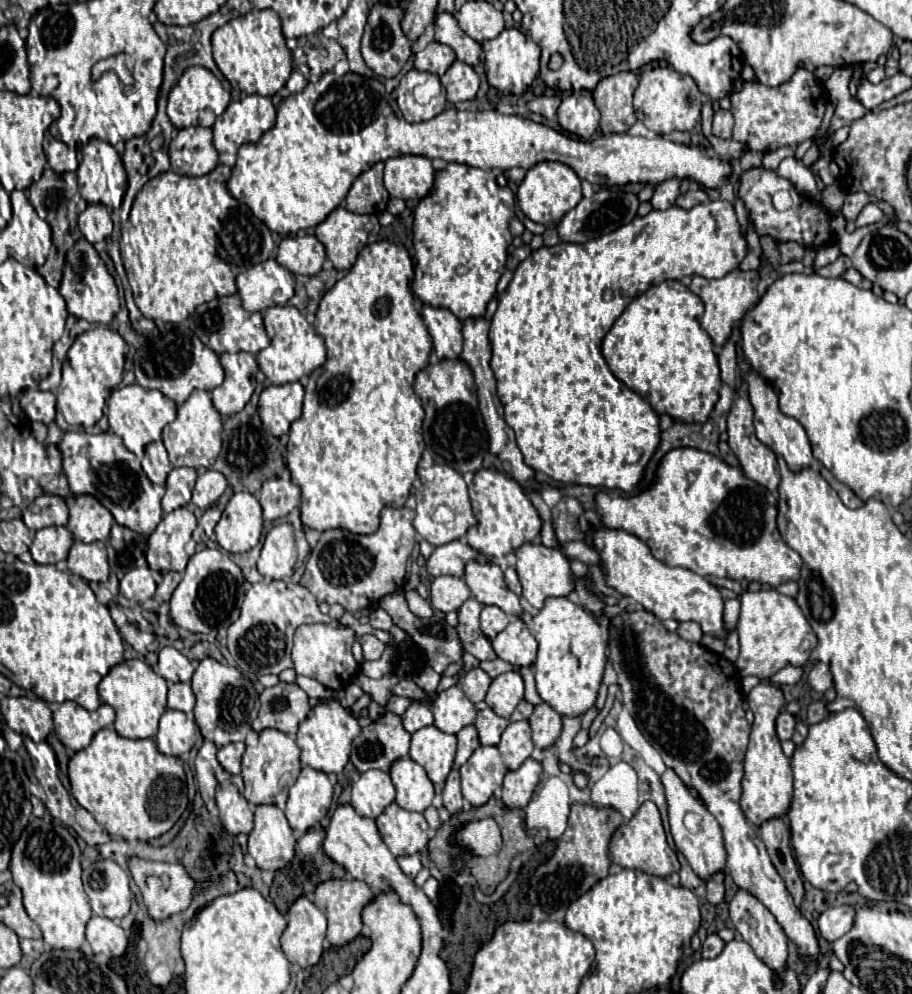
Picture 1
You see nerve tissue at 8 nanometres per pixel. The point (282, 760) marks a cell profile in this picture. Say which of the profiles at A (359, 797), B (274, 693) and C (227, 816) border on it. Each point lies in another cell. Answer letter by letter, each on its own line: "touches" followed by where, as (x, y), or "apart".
A: apart
B: touches (279, 731)
C: touches (244, 790)

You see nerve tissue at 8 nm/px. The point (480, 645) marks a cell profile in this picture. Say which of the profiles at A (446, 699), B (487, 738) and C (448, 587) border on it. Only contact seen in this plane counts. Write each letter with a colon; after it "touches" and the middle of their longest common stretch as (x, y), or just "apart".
A: apart
B: apart
C: touches (463, 603)

